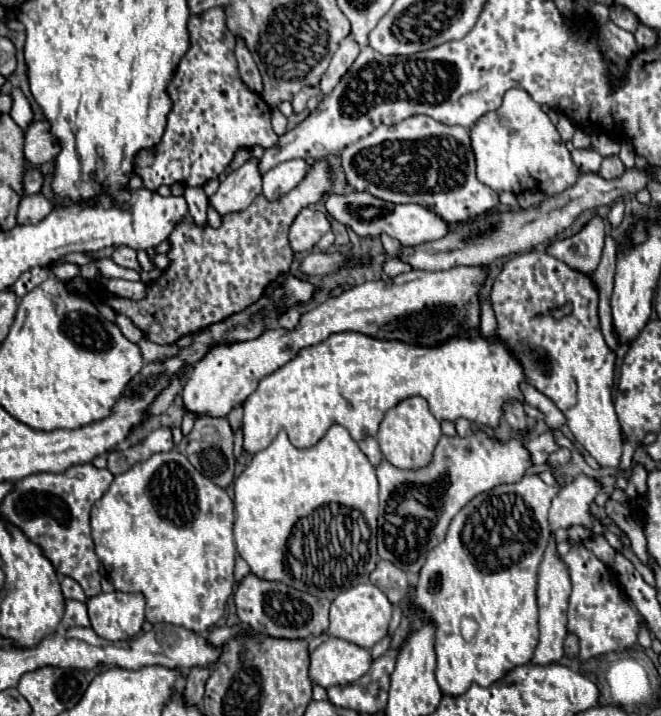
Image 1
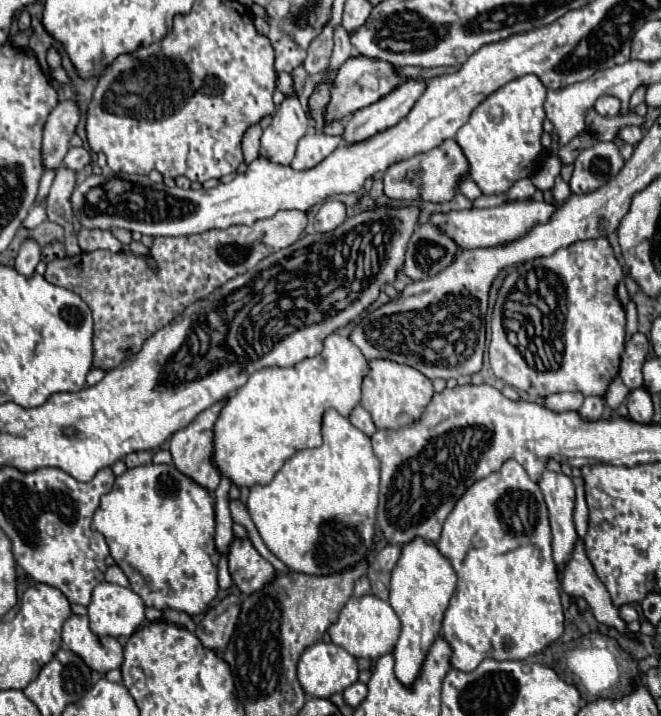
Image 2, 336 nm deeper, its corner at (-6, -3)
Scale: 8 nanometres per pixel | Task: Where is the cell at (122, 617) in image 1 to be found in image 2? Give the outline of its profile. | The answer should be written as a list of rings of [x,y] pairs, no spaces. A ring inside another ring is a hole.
[[[101,581],[93,589],[89,621],[95,635],[129,637],[145,621],[145,603],[129,587]]]

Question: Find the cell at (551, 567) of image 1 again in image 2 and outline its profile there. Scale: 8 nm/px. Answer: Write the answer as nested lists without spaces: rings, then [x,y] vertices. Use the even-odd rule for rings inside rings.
[[[553,471],[543,473],[539,487],[545,495],[545,503],[549,509],[549,521],[553,531],[553,561],[561,577],[561,569],[565,569],[565,561],[569,561],[569,553],[573,553],[573,545],[579,539],[573,523],[575,487],[565,473]]]

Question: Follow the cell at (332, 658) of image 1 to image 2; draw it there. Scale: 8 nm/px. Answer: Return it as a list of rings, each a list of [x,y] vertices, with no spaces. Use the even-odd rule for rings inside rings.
[[[323,641],[305,649],[305,653],[299,659],[297,671],[299,671],[299,683],[303,691],[309,697],[323,697],[323,699],[329,699],[335,693],[343,693],[343,689],[353,685],[359,677],[357,659],[351,653],[347,653],[343,647],[335,643],[323,643]]]

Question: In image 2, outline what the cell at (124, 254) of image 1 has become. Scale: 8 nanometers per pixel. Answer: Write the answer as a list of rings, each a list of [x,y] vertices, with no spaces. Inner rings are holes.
[[[81,229],[77,233],[79,239],[79,247],[83,253],[93,253],[95,249],[107,249],[111,253],[119,253],[123,251],[123,245],[119,243],[119,239],[109,233],[109,231],[89,231],[89,229]]]

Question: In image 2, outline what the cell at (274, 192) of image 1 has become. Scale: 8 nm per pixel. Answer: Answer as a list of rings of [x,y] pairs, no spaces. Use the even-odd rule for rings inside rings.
[[[309,131],[299,141],[297,153],[295,153],[293,161],[291,161],[291,167],[295,171],[311,169],[311,167],[319,165],[325,157],[329,157],[329,153],[333,153],[333,149],[337,149],[341,143],[343,143],[341,137],[331,137],[331,135]]]

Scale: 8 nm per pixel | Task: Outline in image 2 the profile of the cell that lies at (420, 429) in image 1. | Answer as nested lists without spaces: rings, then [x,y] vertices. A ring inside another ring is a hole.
[[[369,361],[369,373],[363,379],[363,397],[361,405],[369,411],[377,429],[403,429],[421,419],[425,405],[433,399],[433,383],[417,369],[409,365],[399,365],[395,361]]]

